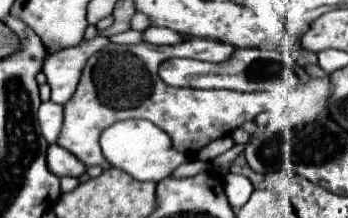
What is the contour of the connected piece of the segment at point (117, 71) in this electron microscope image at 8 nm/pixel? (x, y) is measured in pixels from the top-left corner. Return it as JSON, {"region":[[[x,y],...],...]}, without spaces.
{"region":[[[188,38],[174,46],[154,46],[148,42],[104,46],[100,52],[88,58],[86,66],[82,68],[82,76],[74,96],[64,104],[64,128],[58,144],[72,152],[78,160],[82,160],[86,168],[110,168],[98,146],[98,136],[102,134],[102,130],[118,120],[144,118],[168,132],[174,148],[192,156],[192,152],[198,152],[198,148],[204,148],[220,136],[228,136],[230,130],[242,126],[246,120],[254,120],[260,112],[268,110],[272,104],[272,96],[268,92],[174,88],[160,80],[158,66],[162,64],[162,60],[168,58],[222,62],[228,60],[234,50],[236,48],[230,44],[204,38]]]}

